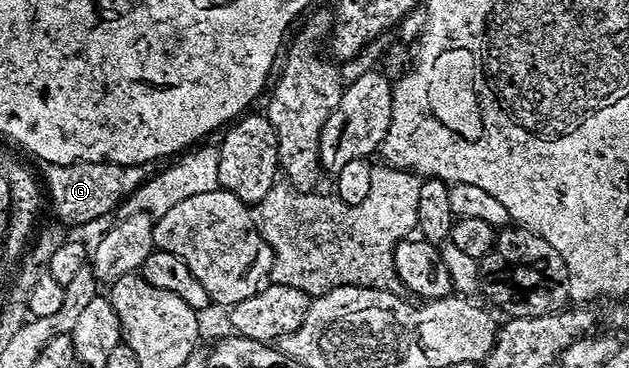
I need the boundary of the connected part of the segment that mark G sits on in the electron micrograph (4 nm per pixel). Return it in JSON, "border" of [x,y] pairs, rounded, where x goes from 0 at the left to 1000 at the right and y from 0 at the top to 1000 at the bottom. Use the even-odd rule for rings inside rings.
{"border":[[[52,424],[51,443],[59,454],[56,454],[56,462],[60,470],[64,465],[70,481],[67,492],[73,505],[76,552],[79,541],[83,573],[89,590],[86,595],[107,620],[137,611],[172,582],[189,549],[192,554],[205,530],[210,530],[232,486],[242,486],[264,451],[259,435],[250,432],[240,432],[229,443],[127,440],[113,443],[111,448],[92,448],[91,440],[83,440],[75,427],[60,424]]]}

